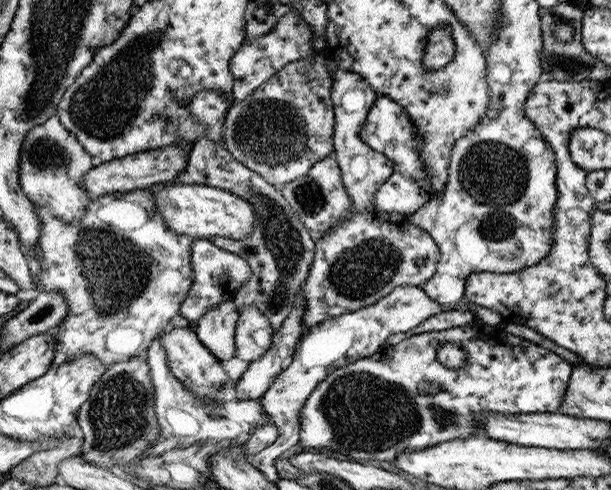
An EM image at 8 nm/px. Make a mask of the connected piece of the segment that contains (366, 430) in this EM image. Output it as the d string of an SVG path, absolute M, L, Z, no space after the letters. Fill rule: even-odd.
M477 316L464 327L453 327L444 331L432 331L416 335L400 341L392 348L383 347L375 354L369 355L367 358L362 358L347 366L335 369L330 375L324 378L314 391L308 395L308 399L304 402L300 413L298 413L299 421L299 439L302 447L329 447L333 450L341 452L352 457L356 462L360 461L395 461L400 455L413 451L420 451L436 444L450 441L456 438L467 438L478 433L478 428L481 425L482 416L486 412L504 412L505 414L527 414L527 413L548 413L558 412L561 406L563 397L566 393L566 388L573 370L573 364L560 357L557 353L552 353L548 349L544 349L527 339L520 336L508 334L502 327L492 330L492 327L482 321ZM446 342L456 342L467 351L467 361L465 365L458 369L444 367L438 360L439 347Z

